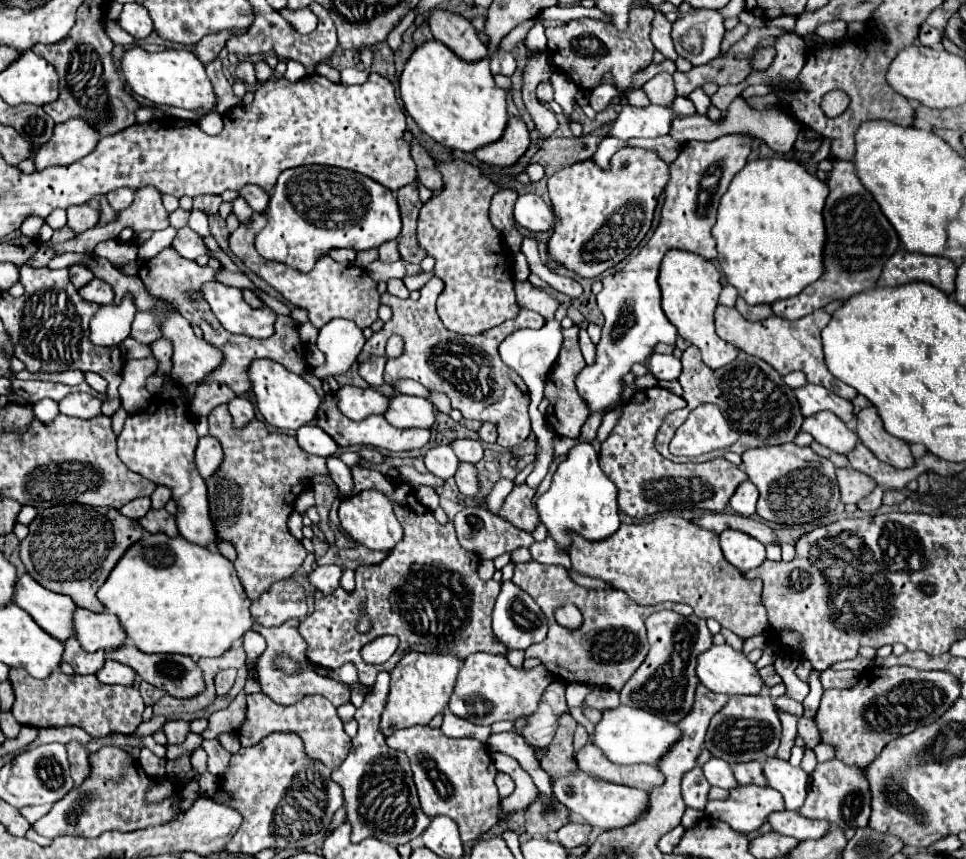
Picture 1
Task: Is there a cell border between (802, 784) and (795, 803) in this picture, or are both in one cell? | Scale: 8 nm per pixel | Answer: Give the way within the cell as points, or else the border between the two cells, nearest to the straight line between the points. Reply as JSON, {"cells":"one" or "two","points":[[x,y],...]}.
{"cells":"one","points":[[802,794]]}

